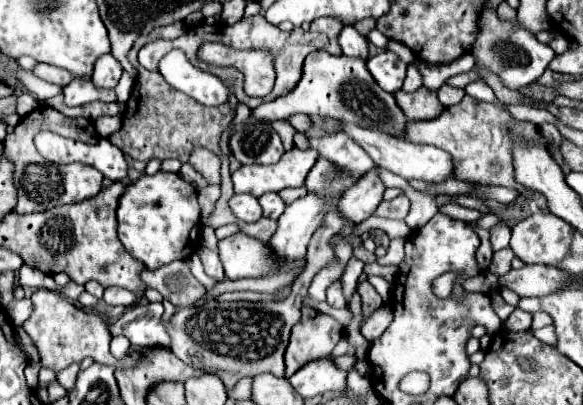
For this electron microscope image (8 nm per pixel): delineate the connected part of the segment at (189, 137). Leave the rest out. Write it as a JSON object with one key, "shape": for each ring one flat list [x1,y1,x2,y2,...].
{"shape":[[179,22,179,24,171,24,167,28,159,28,147,36,139,36,133,44,133,48,129,50,127,58,129,62,137,68,137,80,135,80,135,86,133,86,133,98,129,98,127,102,127,110,123,114,123,126,121,130,113,132,109,136,109,140,123,152,123,154,129,154,131,158,135,160,151,160,151,158,159,158,159,160,165,160,165,158,177,158,181,164,185,164,189,160,189,154,193,152,193,148,197,146,203,146,207,150,211,150,213,154,217,154,221,158,221,198,217,200,215,204,215,210,209,214,207,222,211,228,219,228,223,224,237,224,241,232,261,240,261,242,268,242,271,236,277,229,277,221,270,218,261,218,255,223,241,222,233,216,227,200,231,198,231,172,229,172,229,160,221,154,219,150,219,134,229,126,229,122,233,120,233,112,229,110,229,104,223,104,219,108,205,108,201,106,197,100,191,100,191,96,171,88,161,74,157,72,149,72,145,70,139,62,137,62,137,52,149,44,149,40,155,40,155,38,163,38,163,40,175,40,179,38,181,34,185,32,185,24]]}

